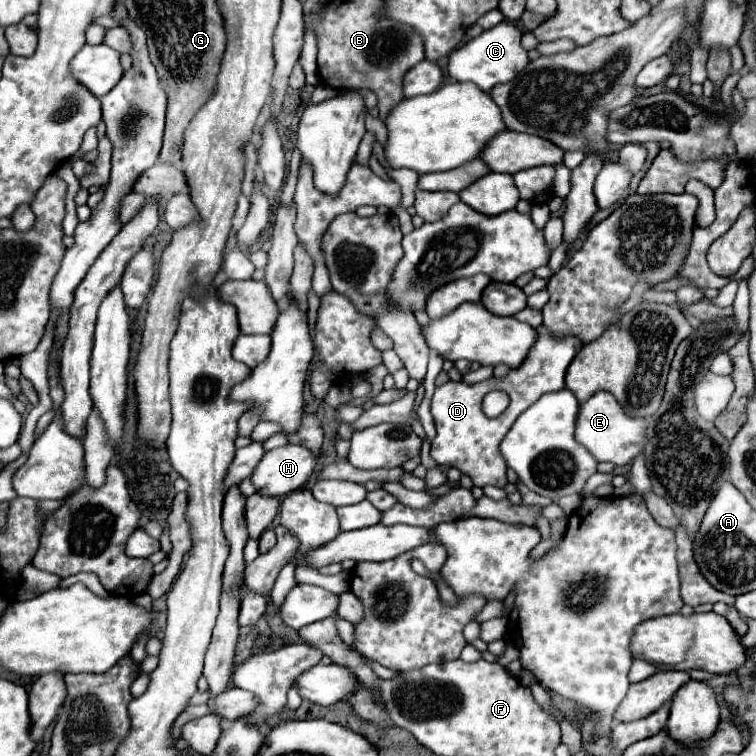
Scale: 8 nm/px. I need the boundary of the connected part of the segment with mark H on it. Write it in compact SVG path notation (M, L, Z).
M284 445L268 451L252 473L252 483L262 495L286 495L300 489L316 471L318 455L304 445Z

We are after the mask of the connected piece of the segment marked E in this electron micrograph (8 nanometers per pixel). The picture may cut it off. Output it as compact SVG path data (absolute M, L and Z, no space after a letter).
M598 391L578 409L576 439L596 457L596 461L610 461L618 467L624 467L644 449L646 427L648 419L630 419L612 393Z

